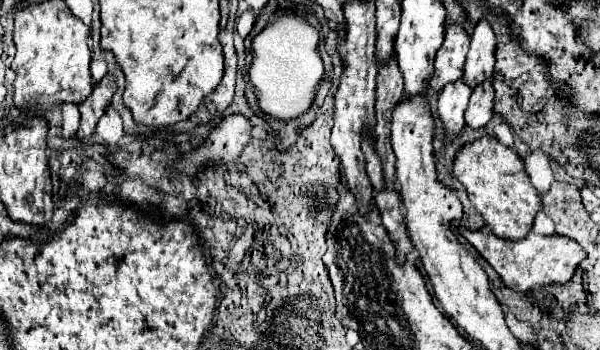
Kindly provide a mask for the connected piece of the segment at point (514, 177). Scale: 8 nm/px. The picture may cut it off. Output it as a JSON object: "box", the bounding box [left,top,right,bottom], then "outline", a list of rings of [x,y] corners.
{"box":[453,136,541,240],"outline":[[[493,136],[477,138],[457,152],[453,174],[465,186],[471,204],[477,208],[477,212],[483,216],[485,224],[495,236],[509,240],[525,238],[525,234],[531,230],[533,216],[541,208],[541,200],[537,190],[529,182],[521,158],[511,148],[503,146]]]}

